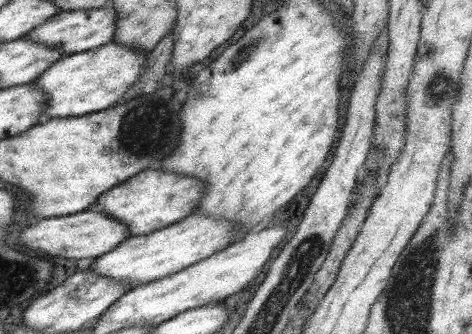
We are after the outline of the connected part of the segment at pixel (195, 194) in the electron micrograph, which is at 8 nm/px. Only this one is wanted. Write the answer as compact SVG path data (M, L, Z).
M159 169L141 171L120 185L109 188L101 194L93 209L127 225L127 236L141 236L164 229L174 222L181 221L194 210L203 196L204 183L189 175L167 173Z

